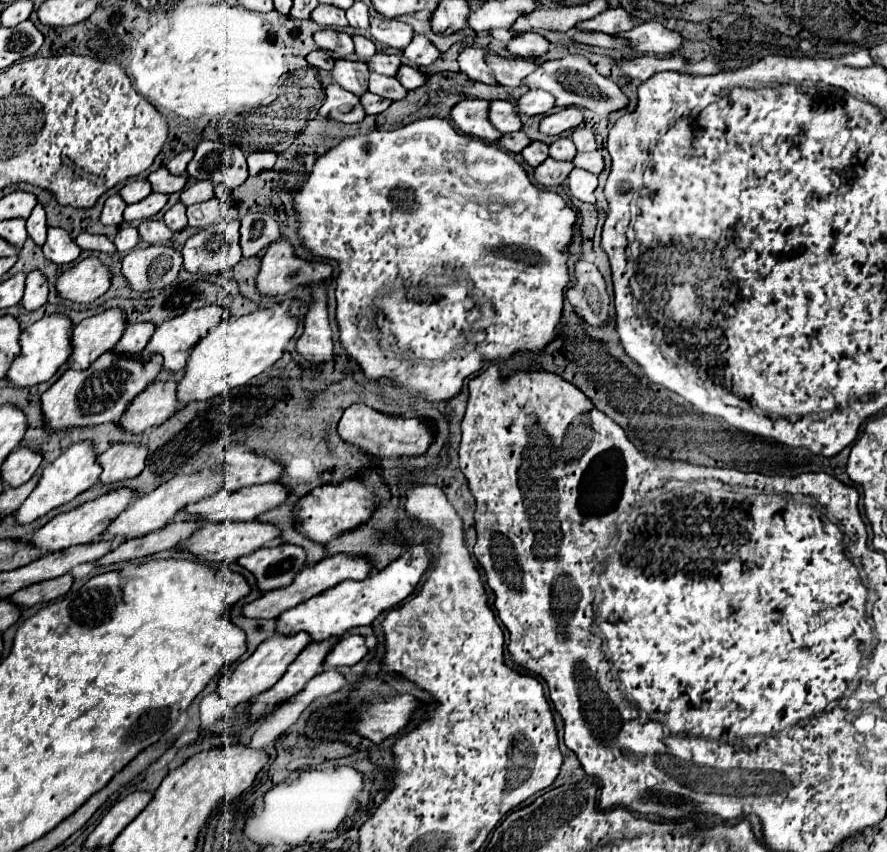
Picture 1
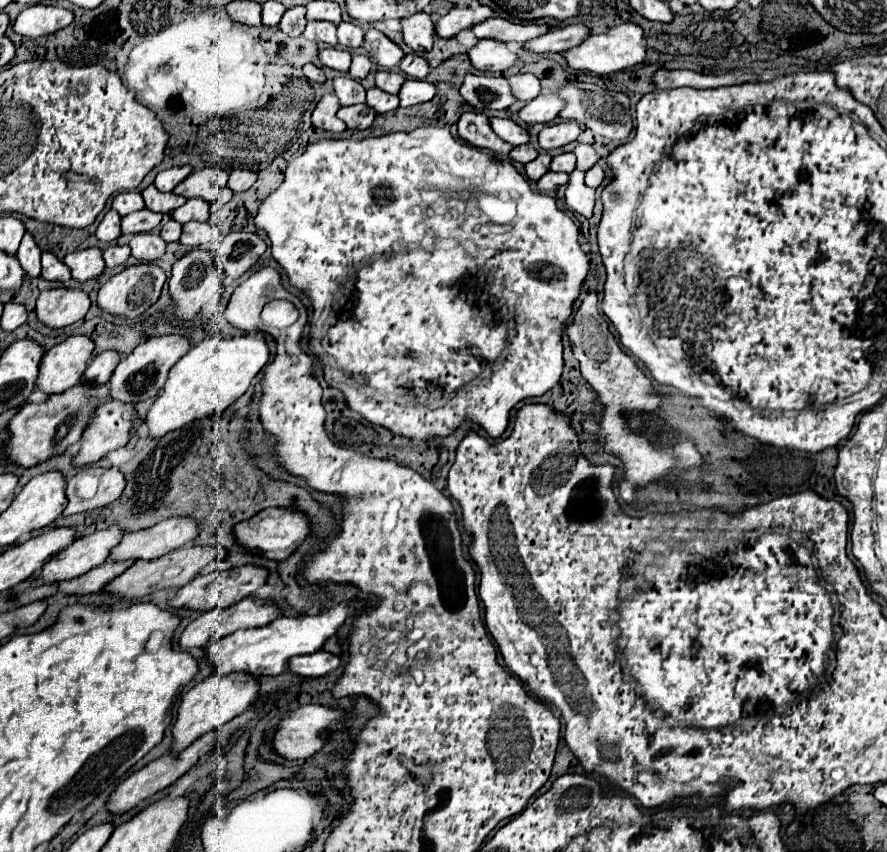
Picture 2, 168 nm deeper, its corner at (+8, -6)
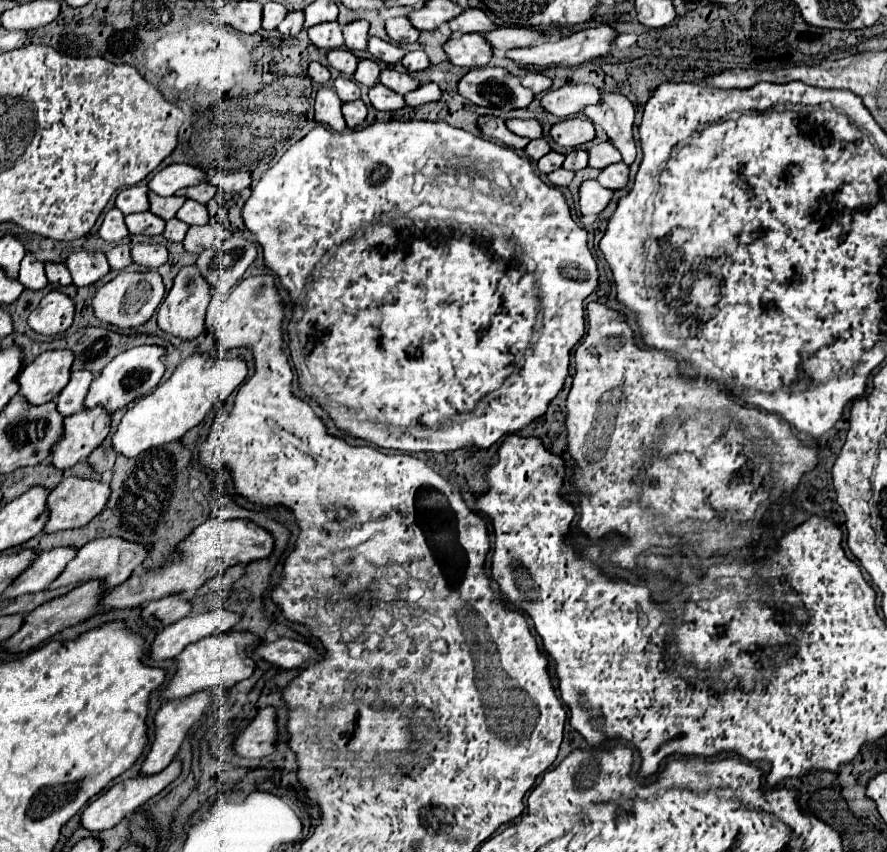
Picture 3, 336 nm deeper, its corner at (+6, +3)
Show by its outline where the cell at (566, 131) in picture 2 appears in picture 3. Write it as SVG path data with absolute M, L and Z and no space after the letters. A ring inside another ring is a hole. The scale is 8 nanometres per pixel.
M568 118L552 126L552 140L566 148L576 148L594 140L596 130L594 124L586 118Z

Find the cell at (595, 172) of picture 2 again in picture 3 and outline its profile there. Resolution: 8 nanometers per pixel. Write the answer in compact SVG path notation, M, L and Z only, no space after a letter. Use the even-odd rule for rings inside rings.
M624 162L604 168L598 176L598 182L608 190L622 190L628 184L628 166Z

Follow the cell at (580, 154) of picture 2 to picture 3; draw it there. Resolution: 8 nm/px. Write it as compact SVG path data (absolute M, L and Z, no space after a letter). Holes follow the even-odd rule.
M598 142L598 144L592 144L588 148L588 154L590 154L590 162L588 166L592 168L606 168L610 164L616 164L616 162L622 162L622 156L620 152L610 144L610 142Z

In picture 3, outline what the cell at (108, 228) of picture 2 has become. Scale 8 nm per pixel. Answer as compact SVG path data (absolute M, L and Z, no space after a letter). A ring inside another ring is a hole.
M118 208L108 210L98 234L106 242L120 242L122 238L126 238L128 236L128 228L124 224L124 214Z

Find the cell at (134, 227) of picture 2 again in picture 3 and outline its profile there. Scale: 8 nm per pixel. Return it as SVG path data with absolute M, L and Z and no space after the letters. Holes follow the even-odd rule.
M142 212L142 214L128 214L126 216L126 226L130 234L144 234L144 236L158 236L164 232L164 220L154 216L152 212Z

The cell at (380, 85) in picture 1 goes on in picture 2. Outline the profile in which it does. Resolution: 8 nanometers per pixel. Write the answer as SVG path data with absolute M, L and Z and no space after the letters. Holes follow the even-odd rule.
M372 87L372 89L368 89L366 103L368 103L376 113L388 113L388 111L394 111L394 109L400 105L400 99L398 99L398 95L384 93L382 89Z

